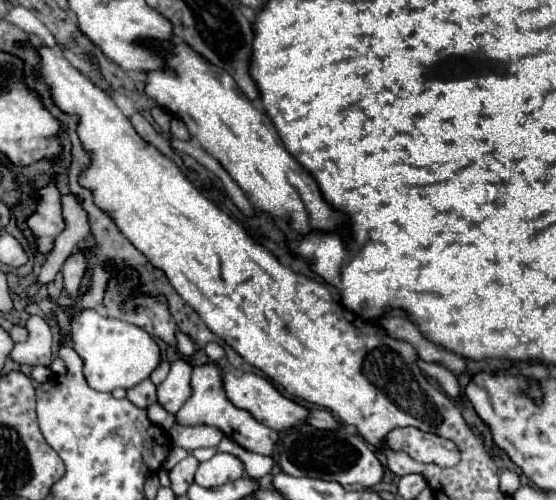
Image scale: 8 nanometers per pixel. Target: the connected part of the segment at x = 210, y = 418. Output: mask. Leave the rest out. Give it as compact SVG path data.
M216 364L194 366L192 368L192 378L190 378L190 388L192 388L190 398L176 412L176 424L184 424L184 426L192 426L192 424L216 426L230 440L234 440L236 444L240 444L244 450L250 450L250 452L256 452L256 454L264 454L264 456L270 456L274 452L274 446L278 442L278 432L272 430L272 428L268 428L268 426L264 426L262 422L254 420L246 410L236 408L226 398L224 386L222 386L222 378L220 378L220 368Z

